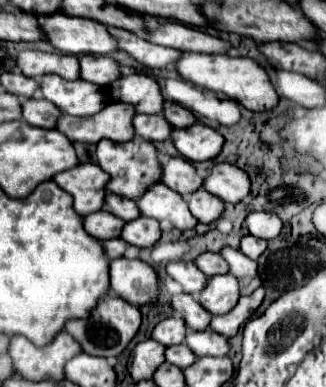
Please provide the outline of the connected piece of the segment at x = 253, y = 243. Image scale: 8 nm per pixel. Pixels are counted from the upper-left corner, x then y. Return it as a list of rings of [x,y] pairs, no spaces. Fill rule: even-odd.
[[[244,236],[242,238],[242,242],[240,242],[240,250],[248,256],[248,258],[252,258],[252,260],[256,260],[264,250],[266,250],[266,240],[262,240],[262,238],[256,238],[256,236]]]

